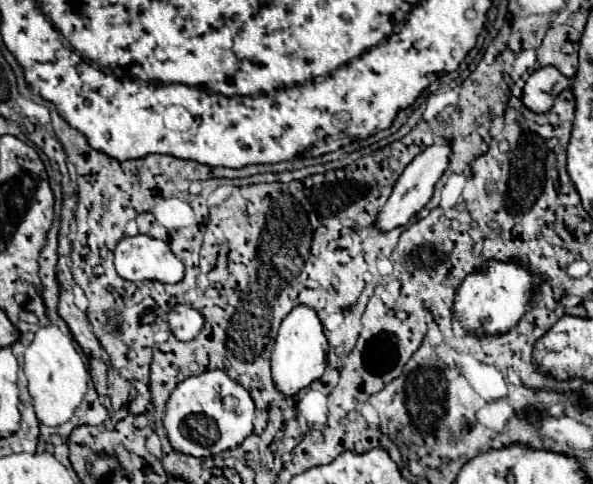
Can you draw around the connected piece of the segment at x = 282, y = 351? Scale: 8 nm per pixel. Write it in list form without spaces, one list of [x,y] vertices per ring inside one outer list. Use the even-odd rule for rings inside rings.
[[[297,305],[291,313],[281,321],[275,349],[271,357],[271,371],[275,387],[285,395],[295,395],[299,389],[307,387],[311,381],[319,379],[325,371],[325,357],[327,357],[327,337],[323,333],[323,325],[317,313],[307,305]]]

